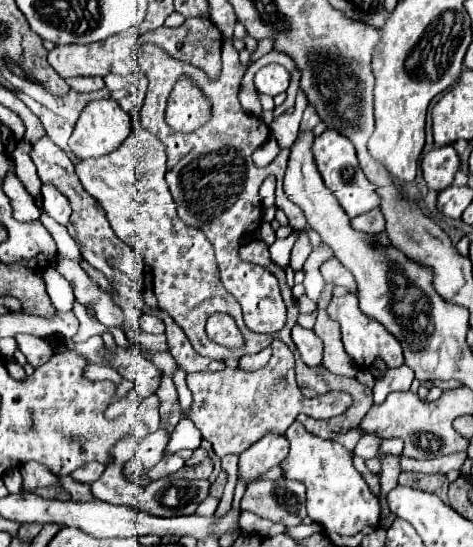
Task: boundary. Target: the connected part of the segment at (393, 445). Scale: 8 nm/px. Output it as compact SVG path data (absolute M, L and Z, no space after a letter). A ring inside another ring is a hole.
M398 438L384 440L380 450L382 450L382 454L402 454L402 440L398 440Z

